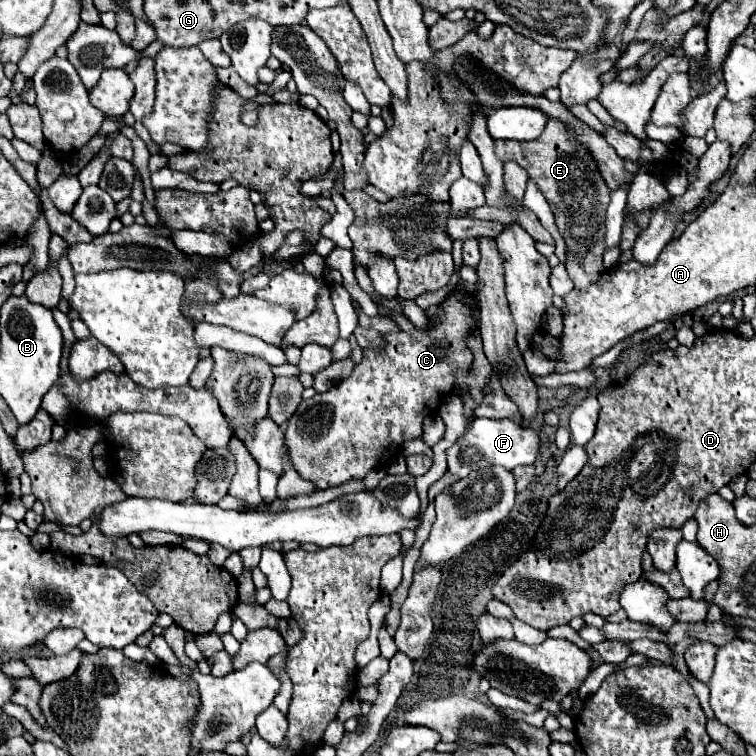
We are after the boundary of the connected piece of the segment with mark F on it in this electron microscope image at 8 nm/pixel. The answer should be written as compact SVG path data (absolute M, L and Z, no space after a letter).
M474 419L470 429L446 451L448 473L456 479L468 477L468 473L486 469L490 465L502 465L508 471L520 465L532 465L538 453L538 433L532 427L522 427L518 423L510 423L510 419L492 421L492 419Z

